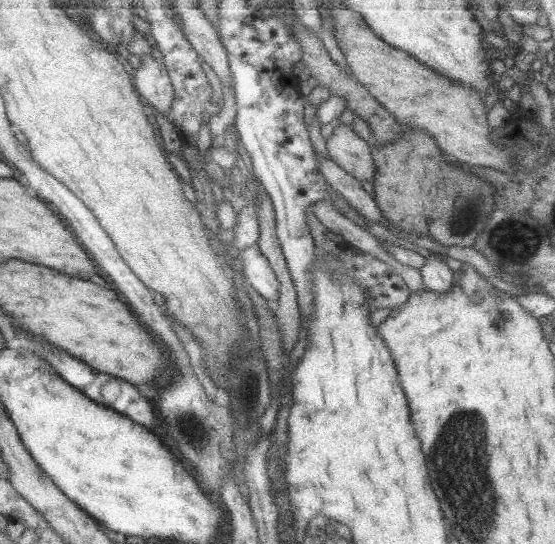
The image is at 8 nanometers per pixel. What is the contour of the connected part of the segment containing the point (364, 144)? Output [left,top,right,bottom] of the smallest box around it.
[326,122,376,180]

